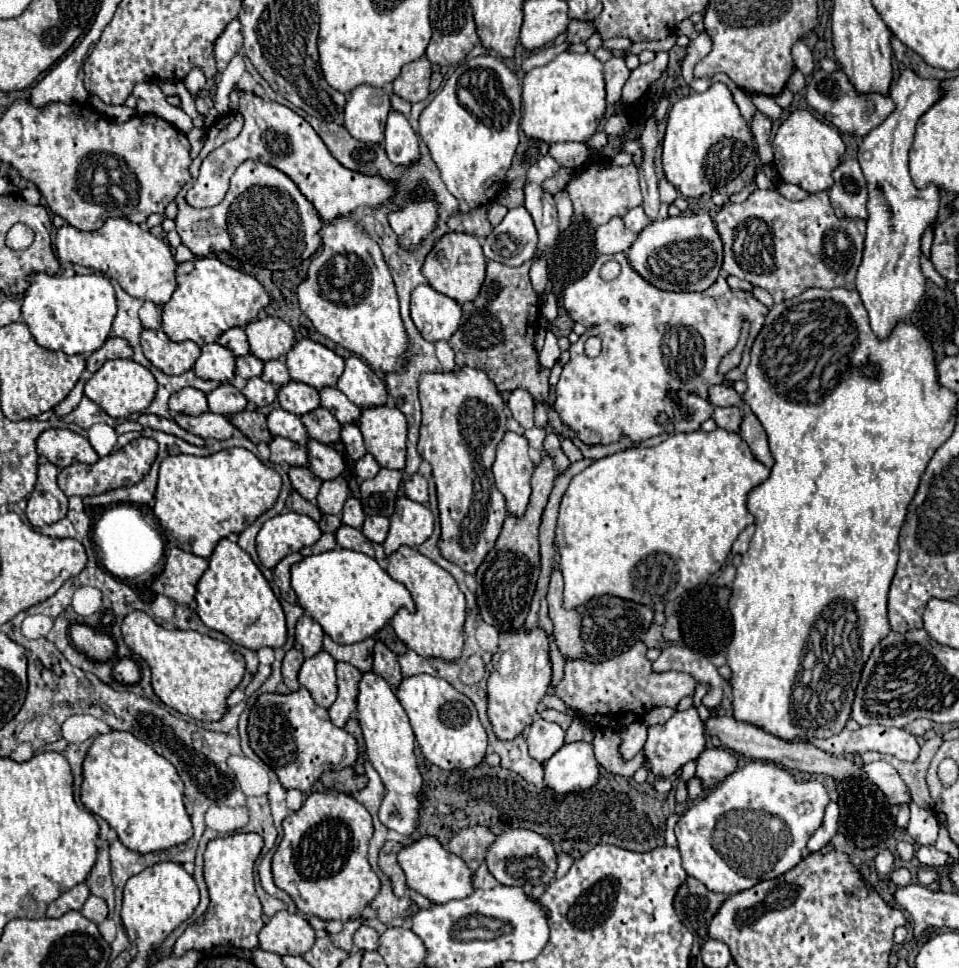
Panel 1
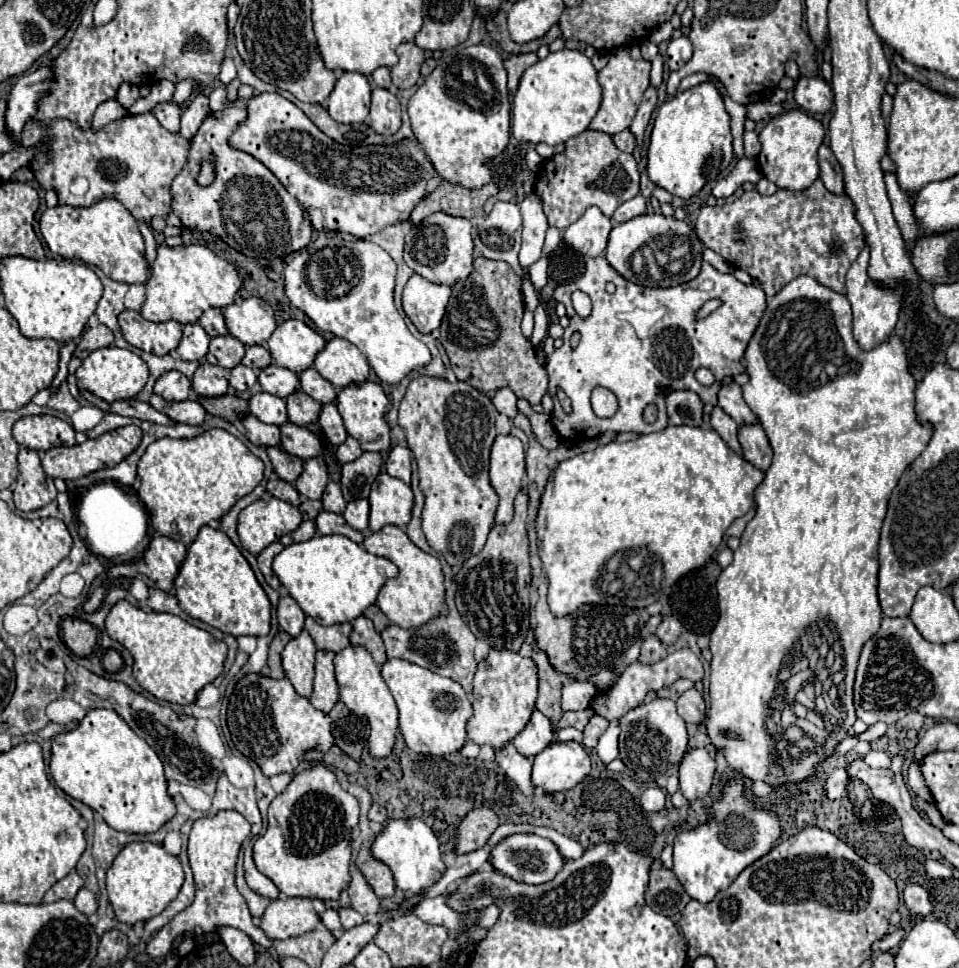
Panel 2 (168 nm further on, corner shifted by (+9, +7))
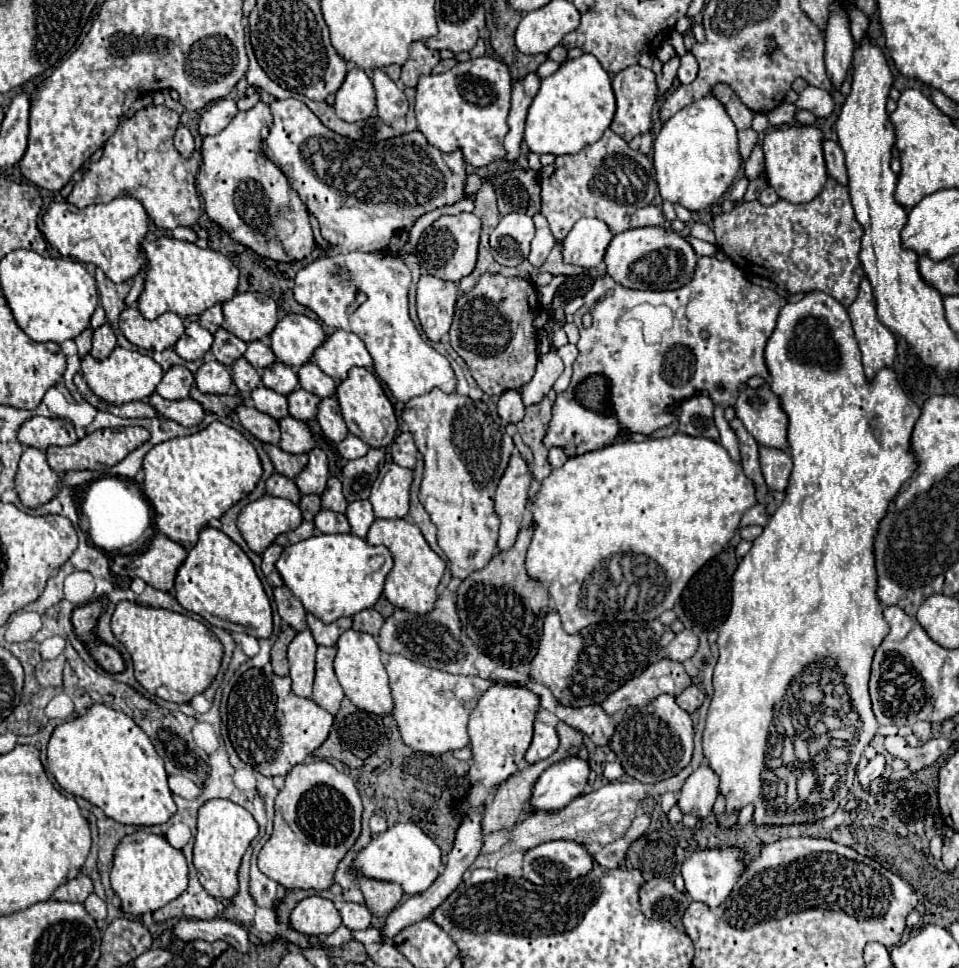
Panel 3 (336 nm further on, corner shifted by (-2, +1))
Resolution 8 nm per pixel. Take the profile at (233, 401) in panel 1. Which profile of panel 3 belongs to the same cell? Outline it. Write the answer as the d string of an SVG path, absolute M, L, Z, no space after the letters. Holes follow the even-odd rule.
M209 361L209 363L203 363L195 373L195 383L201 393L225 395L231 391L233 379L231 379L229 367L221 365L219 361Z

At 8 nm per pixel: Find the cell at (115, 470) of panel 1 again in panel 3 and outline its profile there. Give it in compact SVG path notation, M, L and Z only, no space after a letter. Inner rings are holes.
M125 427L125 429L103 429L85 435L75 445L69 447L49 447L47 449L47 461L49 467L57 473L69 473L69 471L97 471L99 465L113 467L119 461L123 461L131 451L135 451L141 443L149 439L149 431L143 427Z

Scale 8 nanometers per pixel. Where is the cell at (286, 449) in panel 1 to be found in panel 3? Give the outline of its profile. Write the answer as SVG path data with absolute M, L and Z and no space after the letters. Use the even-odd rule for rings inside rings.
M247 405L237 407L237 415L239 415L241 425L259 441L271 443L271 445L279 443L279 423L273 417Z

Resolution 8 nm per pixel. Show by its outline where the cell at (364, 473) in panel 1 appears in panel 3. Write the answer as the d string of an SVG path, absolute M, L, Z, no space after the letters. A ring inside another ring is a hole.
M347 435L347 437L337 445L337 449L339 449L339 455L345 457L345 459L349 459L349 461L367 455L367 451L369 451L367 443L363 443L363 441L361 441L359 437L355 437L355 435Z

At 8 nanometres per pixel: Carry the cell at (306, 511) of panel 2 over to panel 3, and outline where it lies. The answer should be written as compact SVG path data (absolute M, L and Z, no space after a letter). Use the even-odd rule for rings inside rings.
M303 495L299 503L303 511L303 519L315 519L315 515L321 511L321 497L319 495Z

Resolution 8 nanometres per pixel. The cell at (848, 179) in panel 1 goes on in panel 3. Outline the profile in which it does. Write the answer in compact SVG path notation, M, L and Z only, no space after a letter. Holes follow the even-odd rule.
M825 141L823 143L823 153L825 153L825 163L827 163L827 173L831 179L835 179L841 185L847 185L847 169L845 169L845 157L843 149L835 141Z

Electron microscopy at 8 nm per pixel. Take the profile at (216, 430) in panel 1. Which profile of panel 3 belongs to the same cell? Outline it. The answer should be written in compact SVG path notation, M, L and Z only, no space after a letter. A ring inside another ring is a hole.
M157 393L151 395L151 405L157 409L159 415L177 421L185 427L191 425L199 425L205 417L205 411L199 403L195 403L195 399L181 399L181 401L167 401L163 397L159 397Z

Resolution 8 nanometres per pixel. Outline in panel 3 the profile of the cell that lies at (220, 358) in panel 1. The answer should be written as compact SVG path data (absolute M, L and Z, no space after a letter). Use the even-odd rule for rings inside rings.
M197 321L189 323L185 329L185 335L175 345L175 353L185 361L201 359L211 349L211 339L213 335L205 327L201 327Z

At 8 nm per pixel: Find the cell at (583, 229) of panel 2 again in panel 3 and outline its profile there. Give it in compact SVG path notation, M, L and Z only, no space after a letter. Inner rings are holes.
M595 217L579 219L563 241L563 259L579 267L597 267L613 239L607 223Z

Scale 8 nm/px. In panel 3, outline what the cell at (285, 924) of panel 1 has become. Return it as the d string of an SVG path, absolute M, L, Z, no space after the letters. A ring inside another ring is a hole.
M313 895L297 903L289 915L289 925L305 935L331 935L341 925L341 917L329 899Z

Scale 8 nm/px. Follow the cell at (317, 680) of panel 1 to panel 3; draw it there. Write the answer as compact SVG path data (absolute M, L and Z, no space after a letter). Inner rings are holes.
M309 629L297 633L297 637L291 641L287 659L291 665L291 681L293 691L299 697L311 697L313 691L313 679L315 679L315 651L317 643Z

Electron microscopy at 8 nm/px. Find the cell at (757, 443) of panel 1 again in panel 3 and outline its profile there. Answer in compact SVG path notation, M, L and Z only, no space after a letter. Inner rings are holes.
M761 445L759 461L761 461L761 471L763 471L767 487L775 489L775 491L783 491L787 487L787 479L791 475L791 467L793 467L789 451Z

